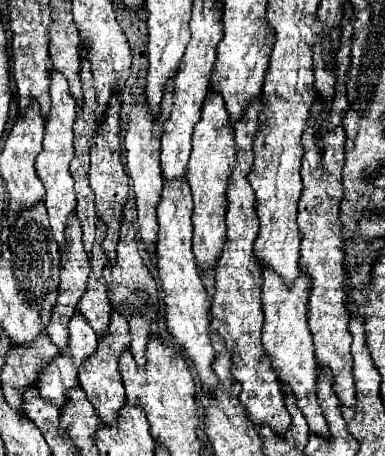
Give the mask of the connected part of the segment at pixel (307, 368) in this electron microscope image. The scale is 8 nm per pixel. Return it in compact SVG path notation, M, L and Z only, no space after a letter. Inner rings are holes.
M271 270L263 272L263 350L271 360L271 368L279 380L281 386L289 386L291 392L297 398L297 408L303 412L309 430L321 438L329 438L327 420L321 412L319 400L317 400L317 364L313 358L313 340L311 332L307 328L307 298L309 298L309 286L311 282L299 274L297 282L293 286L287 286L279 280L277 274Z

